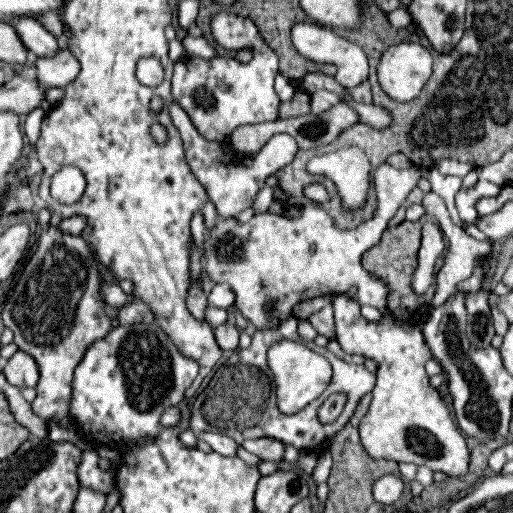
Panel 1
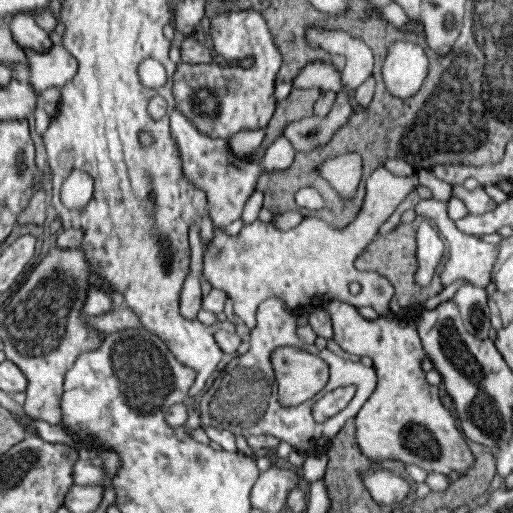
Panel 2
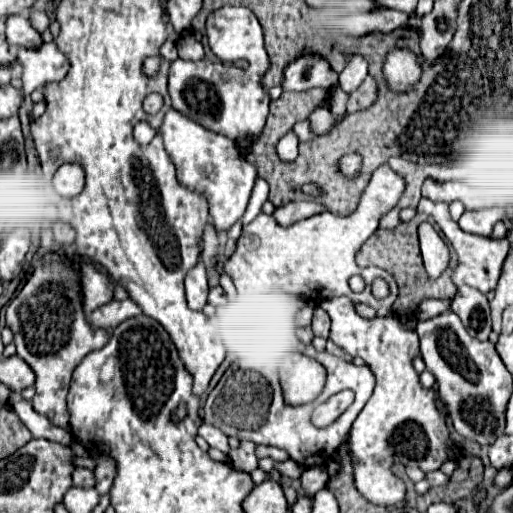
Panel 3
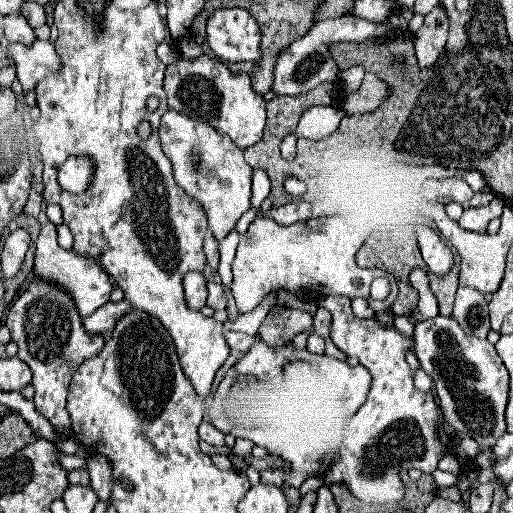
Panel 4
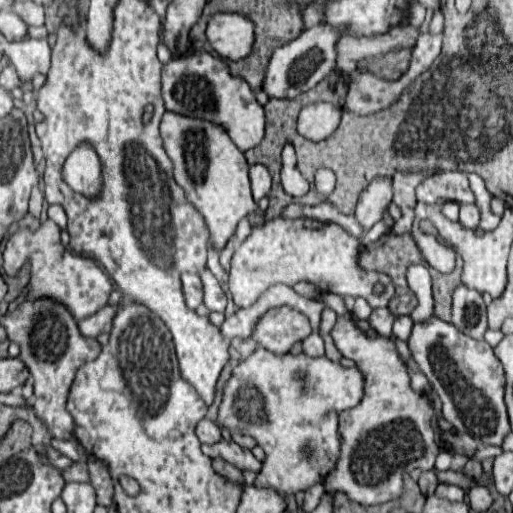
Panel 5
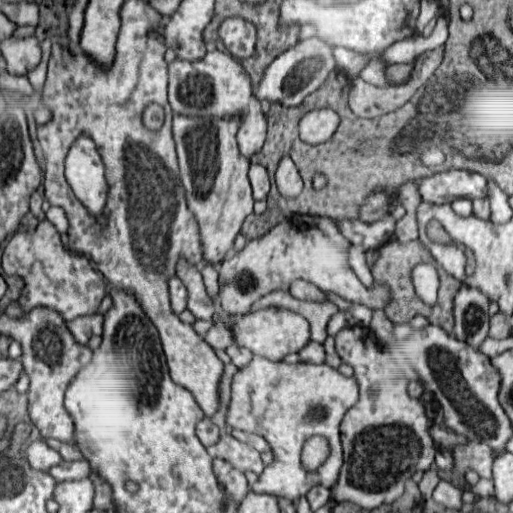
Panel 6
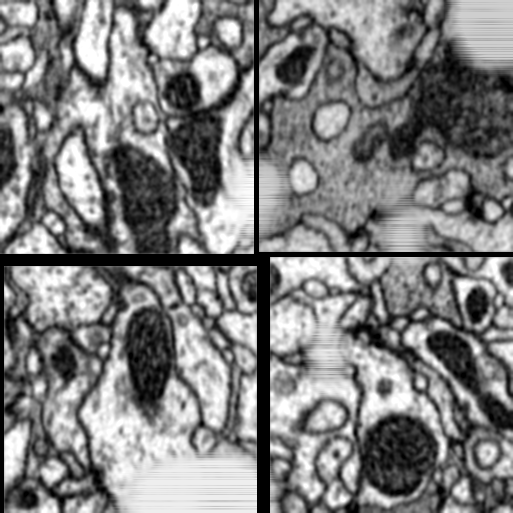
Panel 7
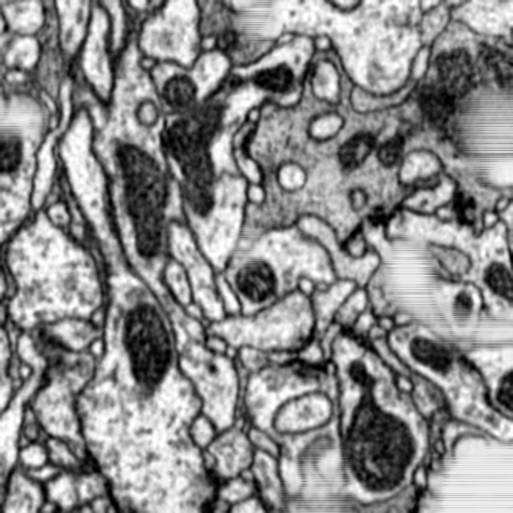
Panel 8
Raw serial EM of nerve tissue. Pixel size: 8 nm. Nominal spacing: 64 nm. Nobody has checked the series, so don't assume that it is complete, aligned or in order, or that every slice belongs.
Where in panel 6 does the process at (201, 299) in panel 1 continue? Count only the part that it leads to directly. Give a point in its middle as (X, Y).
(179, 298)

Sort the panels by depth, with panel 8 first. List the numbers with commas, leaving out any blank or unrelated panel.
8, 7, 6, 5, 4, 3, 2, 1

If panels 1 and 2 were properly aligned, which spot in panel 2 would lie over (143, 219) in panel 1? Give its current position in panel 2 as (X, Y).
(144, 224)

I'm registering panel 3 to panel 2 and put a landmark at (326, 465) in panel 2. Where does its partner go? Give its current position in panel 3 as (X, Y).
(329, 472)

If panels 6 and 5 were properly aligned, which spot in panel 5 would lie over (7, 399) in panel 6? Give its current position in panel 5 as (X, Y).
(10, 399)

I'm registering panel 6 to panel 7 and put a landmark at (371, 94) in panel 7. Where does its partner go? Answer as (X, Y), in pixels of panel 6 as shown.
(365, 107)

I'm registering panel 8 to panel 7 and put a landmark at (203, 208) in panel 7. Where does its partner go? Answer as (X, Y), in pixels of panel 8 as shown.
(197, 204)

